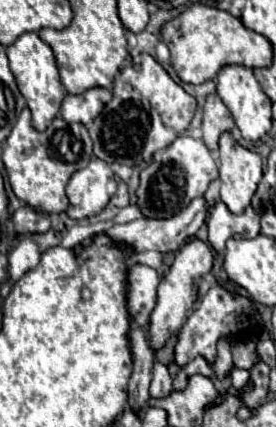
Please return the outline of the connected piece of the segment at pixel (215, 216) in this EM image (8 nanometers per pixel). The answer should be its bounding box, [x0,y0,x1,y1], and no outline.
[206,201,260,253]

